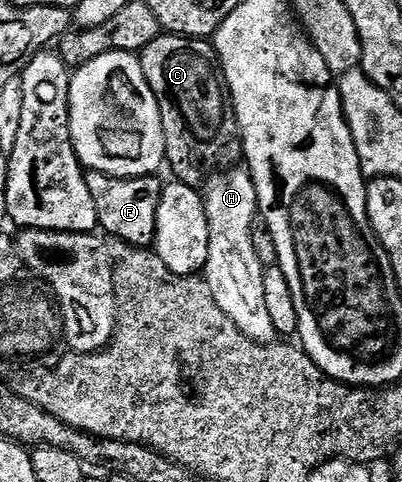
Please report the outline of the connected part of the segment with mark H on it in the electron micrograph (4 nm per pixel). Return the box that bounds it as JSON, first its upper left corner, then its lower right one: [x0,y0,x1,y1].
[203,166,278,344]

